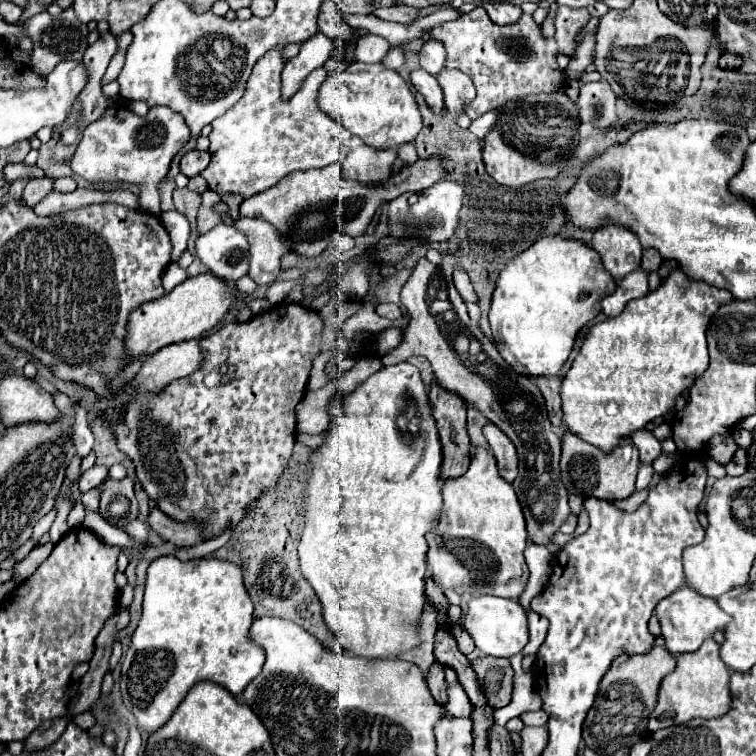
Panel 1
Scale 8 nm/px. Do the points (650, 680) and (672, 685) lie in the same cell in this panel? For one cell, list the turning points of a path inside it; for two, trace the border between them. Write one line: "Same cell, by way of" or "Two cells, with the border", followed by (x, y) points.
Two cells, with the border (651, 732), (648, 729), (648, 717), (651, 717), (651, 714), (654, 712), (660, 683), (676, 666), (675, 656)

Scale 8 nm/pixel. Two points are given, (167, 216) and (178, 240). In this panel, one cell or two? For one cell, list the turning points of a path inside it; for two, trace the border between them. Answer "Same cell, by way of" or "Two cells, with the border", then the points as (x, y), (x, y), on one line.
Same cell, by way of (180, 223)

